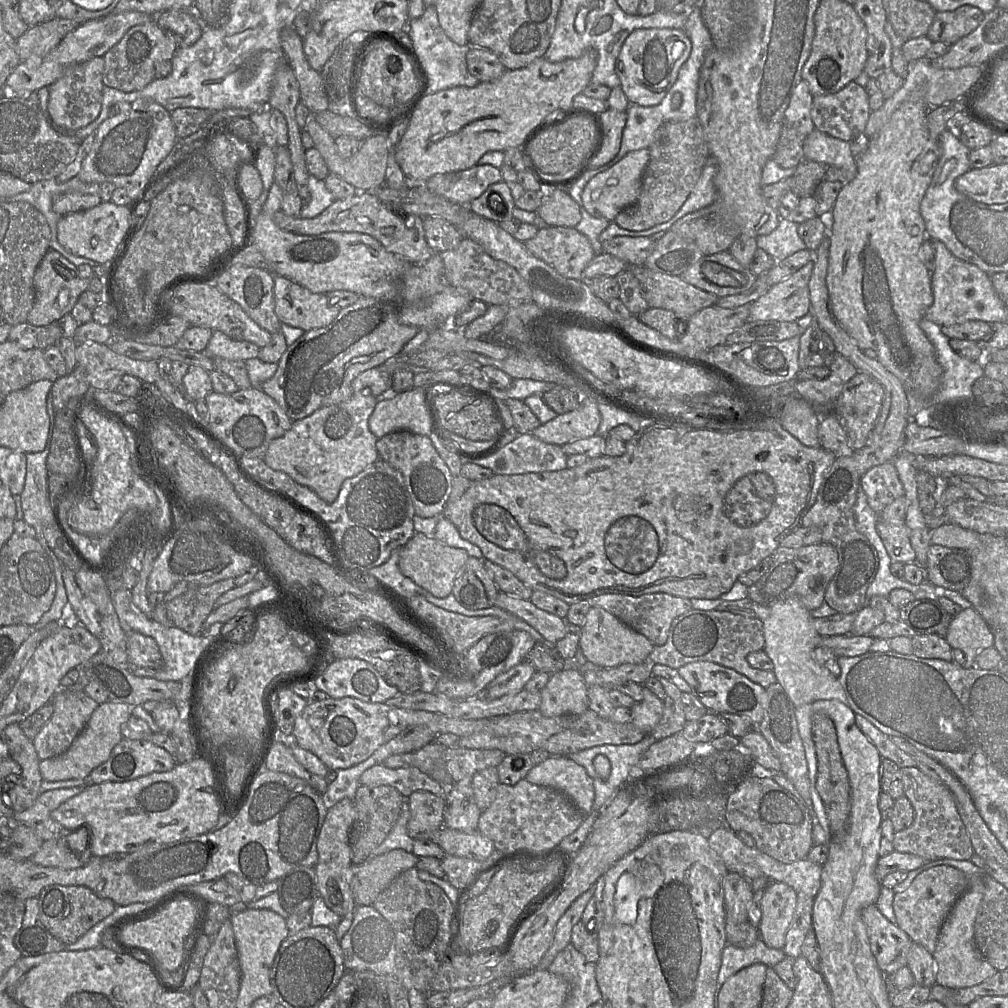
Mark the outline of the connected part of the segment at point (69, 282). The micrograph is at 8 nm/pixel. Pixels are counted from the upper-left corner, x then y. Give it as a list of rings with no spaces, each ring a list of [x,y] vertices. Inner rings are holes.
[[[50,248],[34,274],[35,300],[26,322],[34,326],[47,326],[69,314],[78,302],[80,294],[88,290],[90,280],[80,277],[78,268],[73,263]]]

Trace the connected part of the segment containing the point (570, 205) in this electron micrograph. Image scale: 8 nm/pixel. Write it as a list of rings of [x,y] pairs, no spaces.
[[[565,190],[543,193],[537,215],[550,227],[575,227],[581,220],[579,205]]]

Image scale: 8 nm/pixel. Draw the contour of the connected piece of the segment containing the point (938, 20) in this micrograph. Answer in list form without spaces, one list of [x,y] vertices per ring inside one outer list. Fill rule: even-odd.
[[[963,5],[954,11],[936,12],[927,37],[932,42],[952,45],[974,31],[984,15],[982,10],[971,5]]]

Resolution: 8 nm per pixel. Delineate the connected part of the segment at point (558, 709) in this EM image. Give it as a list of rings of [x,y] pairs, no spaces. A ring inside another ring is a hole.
[[[576,666],[551,674],[541,690],[539,711],[545,717],[578,715],[589,709],[588,687]]]

